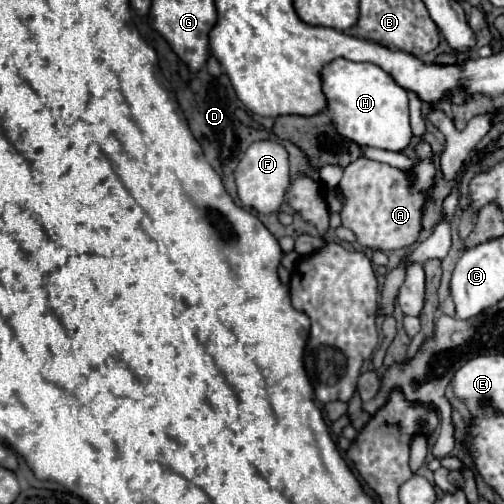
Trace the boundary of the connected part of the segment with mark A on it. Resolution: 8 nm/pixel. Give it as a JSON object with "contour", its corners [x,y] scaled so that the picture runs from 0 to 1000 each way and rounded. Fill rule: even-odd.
{"contour":[[[833,280],[825,288],[825,315],[821,315],[821,331],[813,331],[813,339],[798,339],[786,331],[774,331],[766,323],[750,323],[750,319],[734,319],[726,312],[706,315],[702,323],[694,323],[683,339],[683,351],[675,359],[675,379],[683,387],[683,407],[675,419],[679,431],[679,446],[690,450],[702,466],[706,478],[718,490],[734,490],[734,494],[798,494],[798,490],[813,490],[817,482],[829,478],[833,458],[837,458],[837,415],[849,399],[849,375],[861,367],[861,347],[865,347],[865,327],[861,327],[861,304],[853,284]]]}

